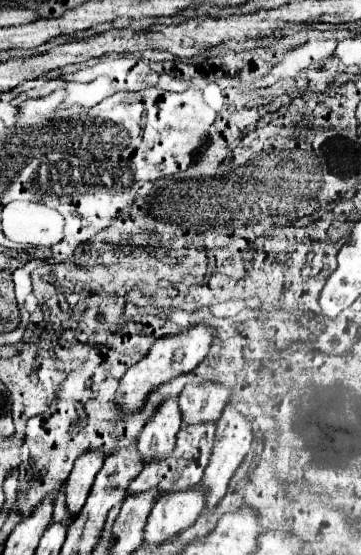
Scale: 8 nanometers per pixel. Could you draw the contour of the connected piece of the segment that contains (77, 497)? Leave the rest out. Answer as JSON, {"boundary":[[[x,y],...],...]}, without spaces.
{"boundary":[[[91,448],[85,454],[81,454],[75,460],[75,466],[67,478],[67,506],[71,514],[77,514],[81,506],[85,504],[85,498],[89,496],[91,484],[97,476],[97,472],[103,468],[105,462],[105,452],[101,448]]]}

